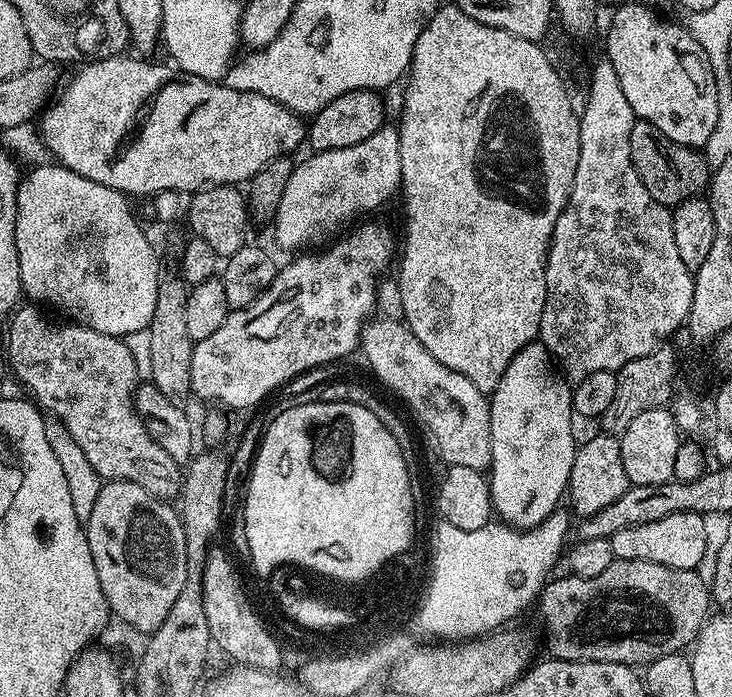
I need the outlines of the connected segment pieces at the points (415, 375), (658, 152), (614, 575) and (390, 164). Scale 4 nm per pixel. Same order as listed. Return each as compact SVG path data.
M383 318L369 319L360 334L359 347L364 348L364 356L372 367L372 372L392 392L397 392L408 403L410 411L416 415L416 420L428 431L436 452L445 460L445 465L470 466L474 470L484 472L492 467L492 451L490 450L490 403L489 397L470 378L450 370L450 366L442 366L430 350L426 350L414 338L407 324L399 320L386 320Z
M637 120L634 130L630 130L630 158L654 202L673 209L687 200L703 197L710 188L710 169L704 161L703 151L687 148L662 134L650 122Z
M615 559L594 578L564 574L561 580L553 579L545 584L538 601L540 616L544 619L544 636L552 651L549 653L558 660L614 662L629 666L647 666L664 655L683 653L700 635L704 621L710 616L708 607L714 604L709 581L704 581L700 574L696 570L658 566L658 562Z
M399 127L379 128L370 134L370 138L366 138L366 142L358 142L358 146L312 152L309 157L309 160L293 167L286 190L282 190L282 202L278 202L276 207L274 225L276 244L280 248L308 250L311 244L327 245L349 227L347 224L355 216L374 211L395 192L397 195L401 191L402 146Z

